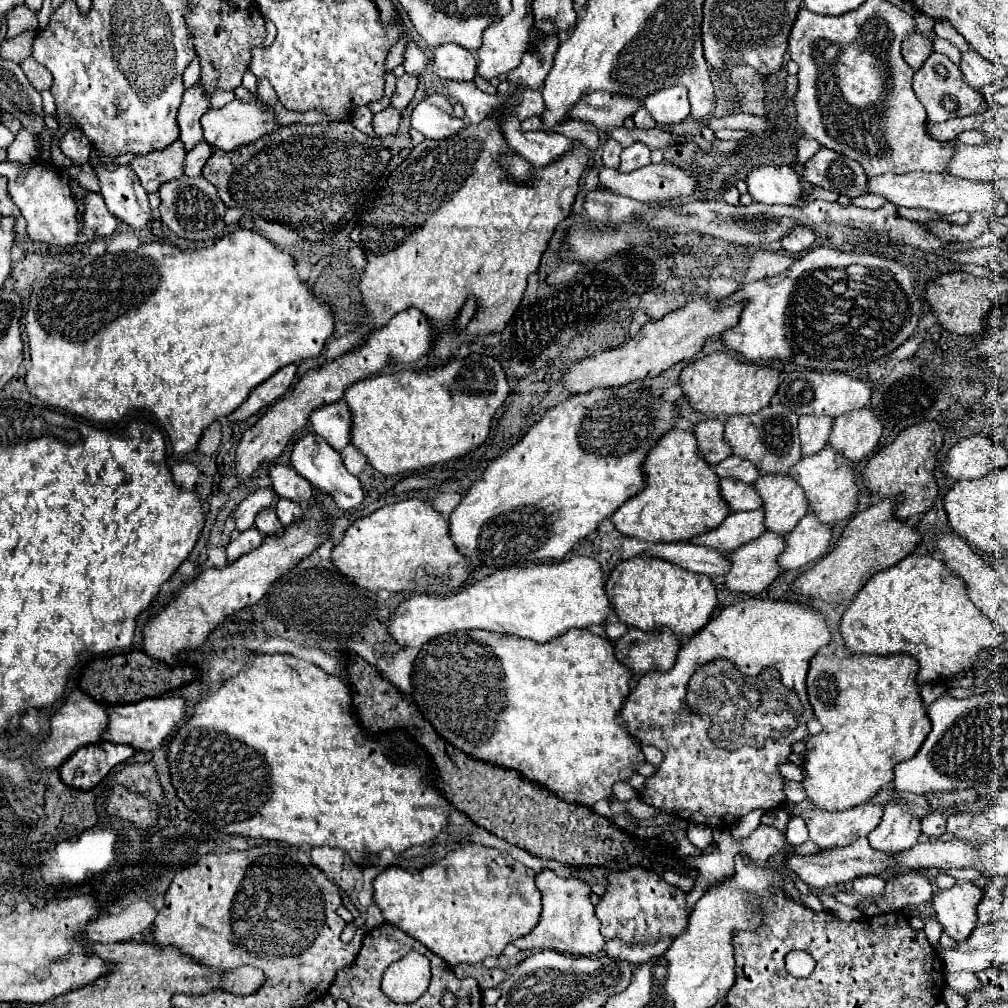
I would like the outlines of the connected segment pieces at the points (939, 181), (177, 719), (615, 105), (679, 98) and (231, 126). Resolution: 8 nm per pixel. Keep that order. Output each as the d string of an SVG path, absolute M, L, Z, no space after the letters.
M883 173L867 181L865 193L881 195L899 207L923 207L923 209L933 209L933 211L951 215L957 211L967 211L967 213L987 211L993 199L993 185L951 177L947 173L905 173L905 175Z
M155 697L143 699L133 705L109 705L107 707L107 727L101 735L103 741L123 743L133 747L135 751L153 751L161 747L161 743L169 737L169 733L183 721L185 701L179 697Z
M593 91L583 95L573 109L569 109L567 117L577 121L593 123L599 131L623 127L627 117L633 117L643 103L631 97L623 97L609 91Z
M673 85L673 87L659 89L645 97L645 107L661 127L681 123L689 115L687 87Z
M255 97L251 103L231 101L223 109L209 109L201 117L205 141L217 149L223 149L223 151L231 151L231 149L237 149L241 145L249 145L249 143L257 141L259 137L277 129L277 123L273 123L273 115L275 115L273 107L267 105L265 101L261 101L259 97Z

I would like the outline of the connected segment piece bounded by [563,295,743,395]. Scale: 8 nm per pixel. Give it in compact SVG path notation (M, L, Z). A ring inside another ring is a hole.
M707 295L695 297L683 309L673 311L659 321L649 321L647 325L643 325L641 331L635 337L631 337L625 345L617 349L597 351L571 365L571 369L563 373L563 385L569 391L569 395L579 395L579 393L589 393L591 389L597 387L599 389L625 387L633 381L657 377L671 365L693 359L695 353L701 351L705 339L713 335L721 335L729 327L735 327L741 309L743 309L741 303L727 309L719 309L717 299L707 299Z

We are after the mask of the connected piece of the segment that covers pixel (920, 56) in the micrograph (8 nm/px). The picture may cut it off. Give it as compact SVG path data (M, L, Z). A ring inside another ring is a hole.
M913 33L911 37L907 37L907 39L903 41L903 47L901 47L901 55L903 55L905 63L907 63L913 71L917 71L917 69L925 63L925 59L931 55L931 51L933 51L931 41L927 41L927 39L925 39L923 35L919 35L919 33Z

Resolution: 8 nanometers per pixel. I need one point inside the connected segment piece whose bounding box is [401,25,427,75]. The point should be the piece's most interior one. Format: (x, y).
(415, 61)

